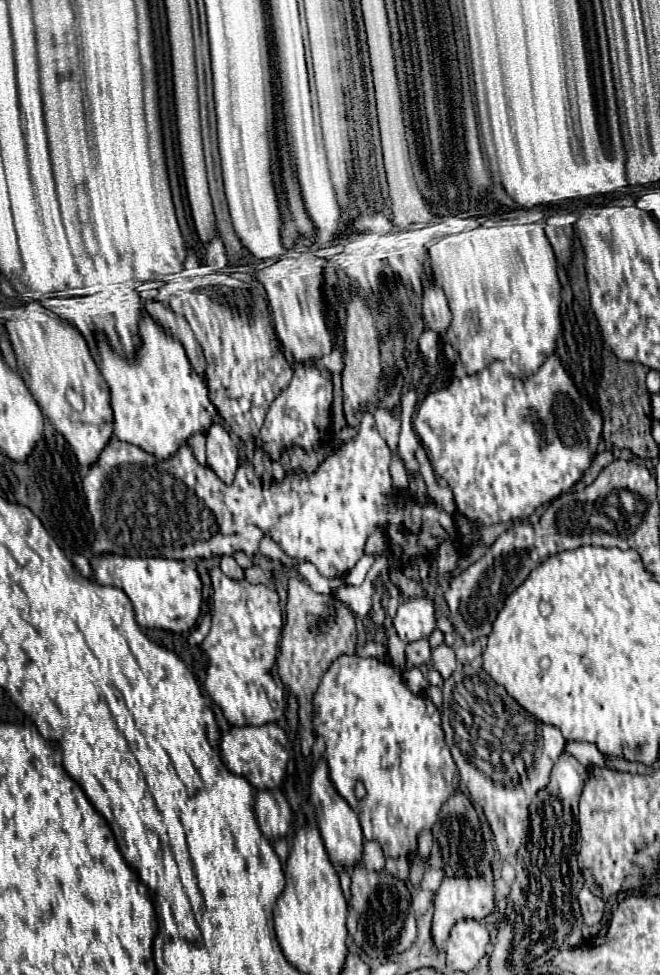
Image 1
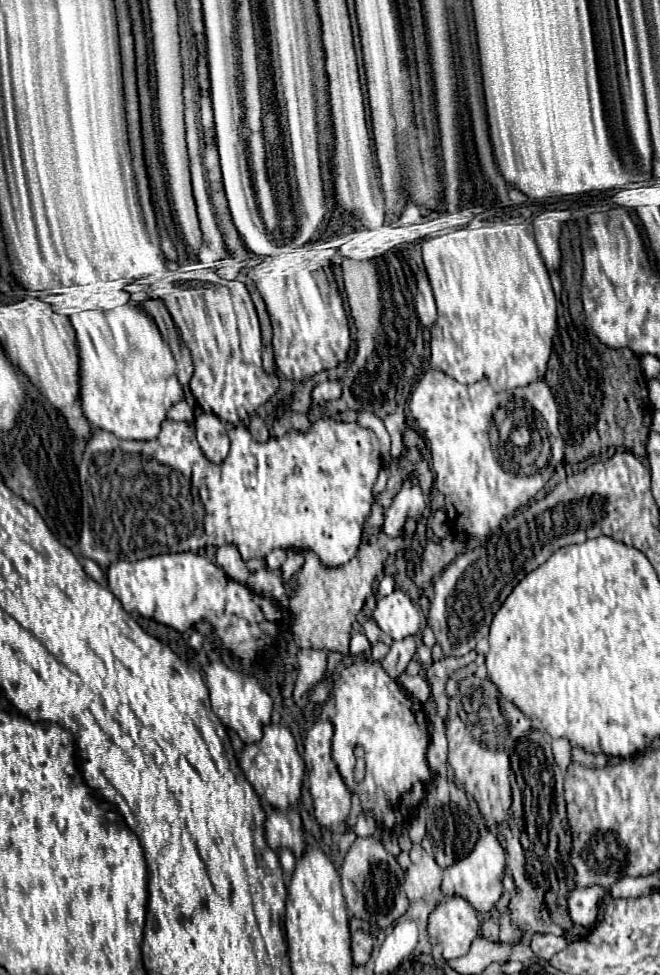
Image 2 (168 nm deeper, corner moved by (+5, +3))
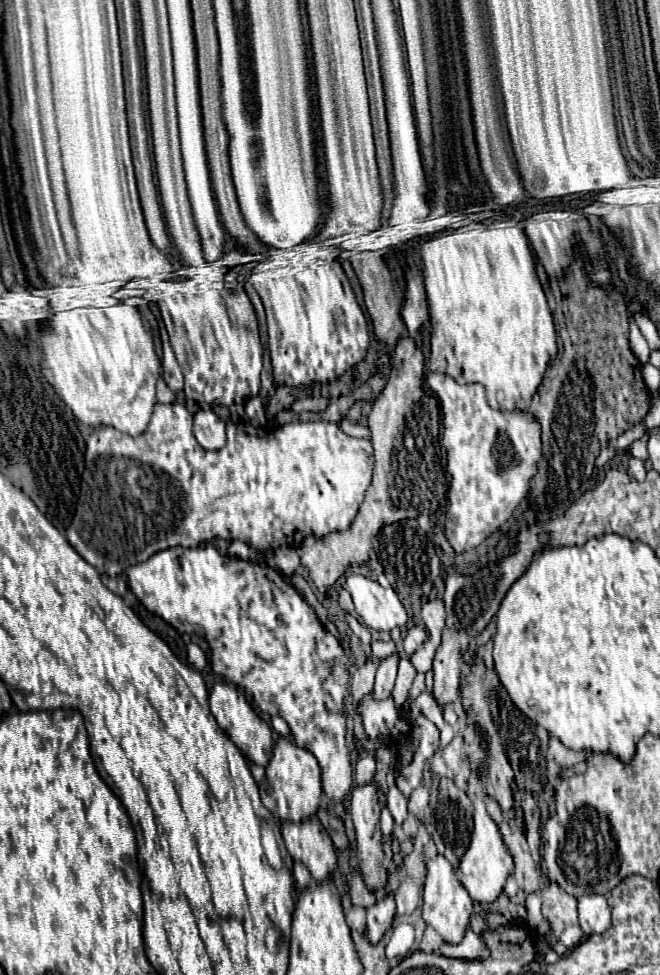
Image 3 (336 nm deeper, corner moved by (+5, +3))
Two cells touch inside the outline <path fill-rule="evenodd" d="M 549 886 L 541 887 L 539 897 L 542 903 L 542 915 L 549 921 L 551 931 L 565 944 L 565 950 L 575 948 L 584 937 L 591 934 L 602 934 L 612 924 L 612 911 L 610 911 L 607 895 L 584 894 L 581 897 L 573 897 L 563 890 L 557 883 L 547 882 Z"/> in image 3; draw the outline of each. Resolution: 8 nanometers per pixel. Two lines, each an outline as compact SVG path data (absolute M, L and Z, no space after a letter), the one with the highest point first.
M547 882L549 886L541 887L539 897L542 903L542 915L549 921L551 931L560 941L561 946L565 944L565 950L575 948L586 937L581 931L578 919L578 902L576 897L573 897L567 891L563 890L557 883Z
M584 894L576 897L578 902L578 919L581 931L586 936L602 934L612 924L607 895Z

